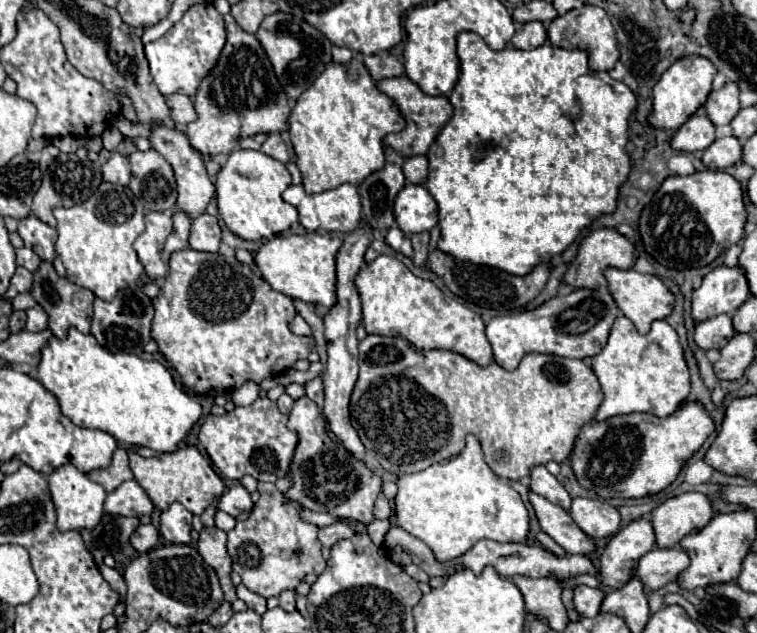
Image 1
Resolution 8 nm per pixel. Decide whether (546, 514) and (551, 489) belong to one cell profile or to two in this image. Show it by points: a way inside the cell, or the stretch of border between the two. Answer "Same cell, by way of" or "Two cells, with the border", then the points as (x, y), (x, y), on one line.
Two cells, with the border (530, 489), (547, 498), (549, 502), (558, 504), (569, 511)

